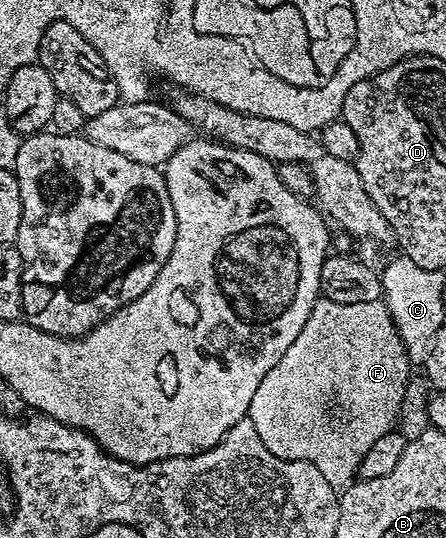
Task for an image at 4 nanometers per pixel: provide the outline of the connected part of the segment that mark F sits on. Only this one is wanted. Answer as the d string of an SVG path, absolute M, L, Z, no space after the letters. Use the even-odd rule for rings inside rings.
M319 298L315 303L308 321L304 321L304 329L300 329L300 337L288 345L288 353L268 369L264 381L260 381L260 389L256 389L256 397L252 397L252 405L248 418L252 425L256 425L256 433L260 433L260 441L276 457L281 459L295 459L316 465L320 473L324 473L324 481L335 489L345 489L355 482L358 473L358 463L364 461L364 453L372 449L375 441L380 441L384 433L388 433L394 426L398 417L398 410L402 404L402 398L406 392L406 384L412 378L412 366L409 361L409 355L405 351L404 341L401 340L400 333L397 332L396 325L389 315L389 309L379 301L377 303L357 303L356 305L340 305L331 299Z

